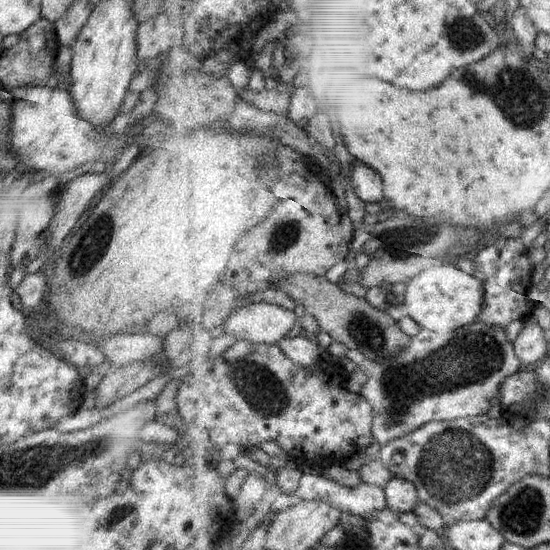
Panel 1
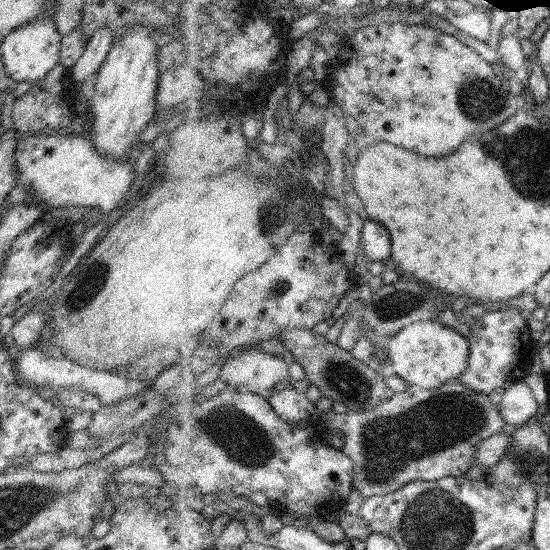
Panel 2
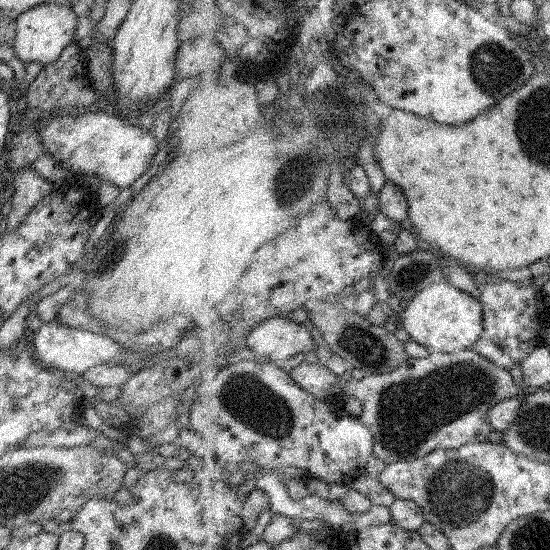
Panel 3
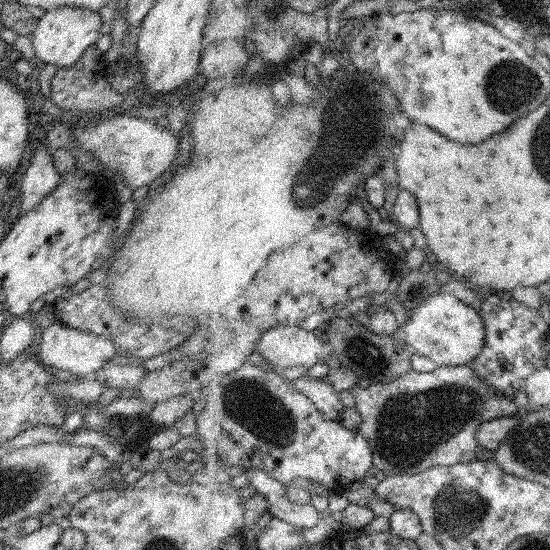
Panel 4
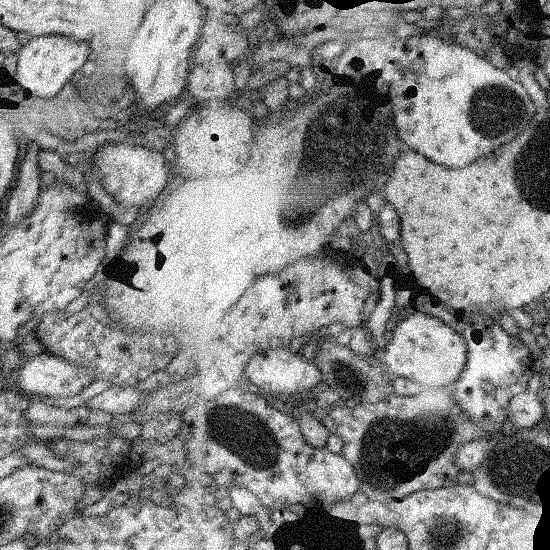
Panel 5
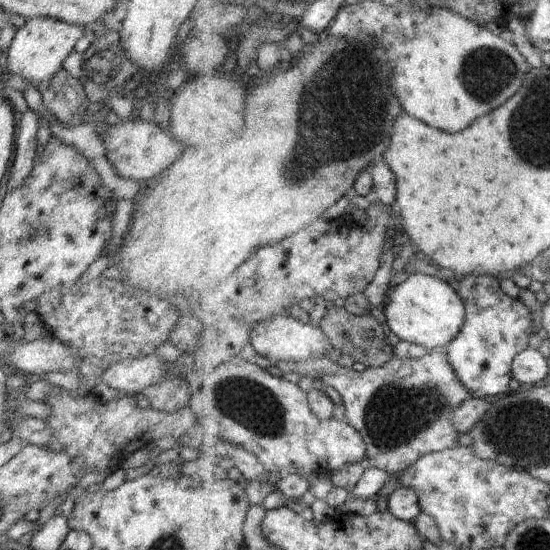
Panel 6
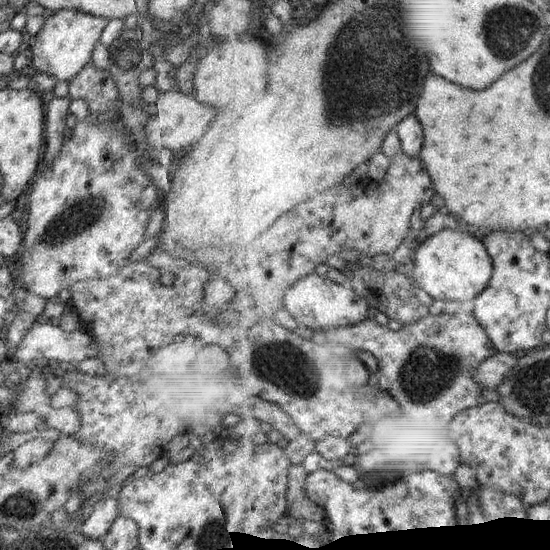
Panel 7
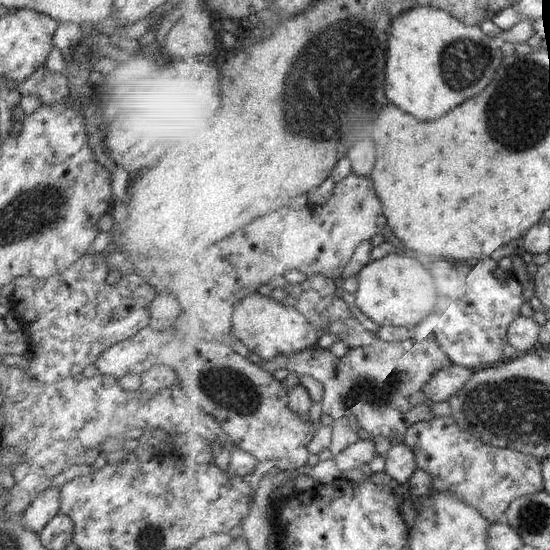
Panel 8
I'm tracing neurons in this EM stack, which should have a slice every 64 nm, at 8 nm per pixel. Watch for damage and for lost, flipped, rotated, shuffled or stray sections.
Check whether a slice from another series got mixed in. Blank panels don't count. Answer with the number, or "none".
none

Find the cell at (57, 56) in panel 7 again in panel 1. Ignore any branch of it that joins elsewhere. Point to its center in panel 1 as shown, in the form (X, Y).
(14, 4)

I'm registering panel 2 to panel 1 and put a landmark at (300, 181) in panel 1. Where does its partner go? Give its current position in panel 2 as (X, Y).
(309, 239)

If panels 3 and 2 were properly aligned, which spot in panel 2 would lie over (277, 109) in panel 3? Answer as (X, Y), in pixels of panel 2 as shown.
(260, 139)

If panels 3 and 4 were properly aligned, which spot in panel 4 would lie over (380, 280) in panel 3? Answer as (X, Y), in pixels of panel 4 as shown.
(391, 292)

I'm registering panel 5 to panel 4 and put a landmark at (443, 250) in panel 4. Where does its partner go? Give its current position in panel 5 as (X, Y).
(429, 274)

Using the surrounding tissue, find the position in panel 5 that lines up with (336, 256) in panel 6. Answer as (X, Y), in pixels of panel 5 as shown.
(334, 290)

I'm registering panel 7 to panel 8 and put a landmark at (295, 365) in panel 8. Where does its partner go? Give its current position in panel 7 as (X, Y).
(348, 341)

